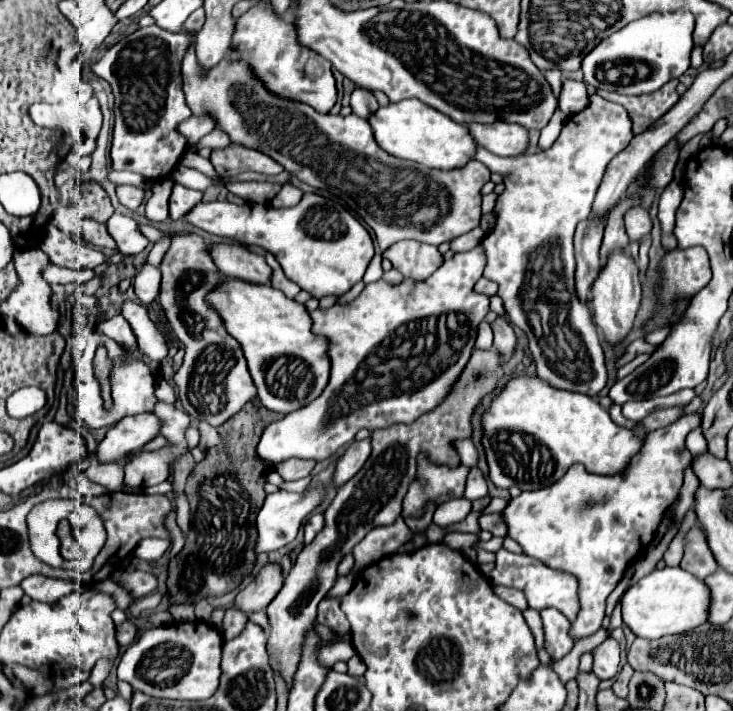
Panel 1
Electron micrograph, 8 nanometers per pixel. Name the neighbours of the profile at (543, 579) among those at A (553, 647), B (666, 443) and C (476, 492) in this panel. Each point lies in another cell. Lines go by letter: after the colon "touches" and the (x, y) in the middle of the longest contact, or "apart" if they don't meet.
A: touches (558, 611)
B: touches (560, 571)
C: apart

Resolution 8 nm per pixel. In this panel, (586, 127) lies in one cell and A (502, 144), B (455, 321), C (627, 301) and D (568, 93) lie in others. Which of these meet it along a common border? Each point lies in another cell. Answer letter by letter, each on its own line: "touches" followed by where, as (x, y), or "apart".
A: touches (501, 155)
B: touches (486, 258)
C: touches (596, 327)
D: touches (583, 109)

